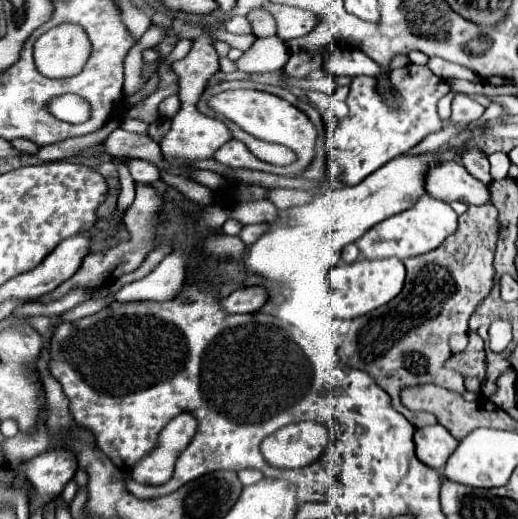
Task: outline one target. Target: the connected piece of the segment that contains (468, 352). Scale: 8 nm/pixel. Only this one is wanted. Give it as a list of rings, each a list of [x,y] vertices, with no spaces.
[[[469,332],[469,344],[467,348],[457,354],[457,358],[445,360],[445,368],[455,370],[465,376],[465,386],[473,394],[481,394],[481,382],[485,380],[487,370],[487,354],[483,350],[483,340],[479,334]]]

